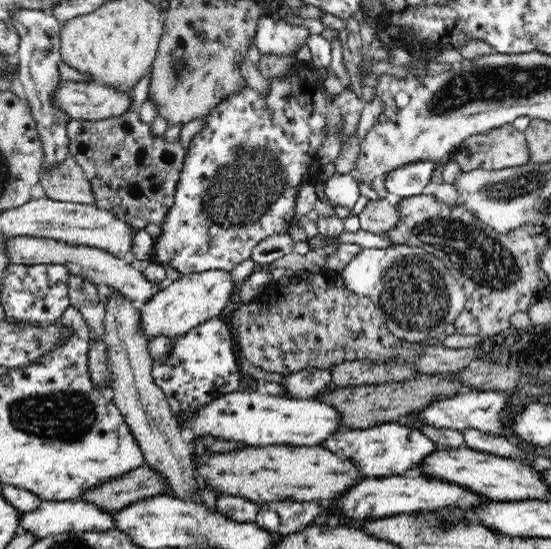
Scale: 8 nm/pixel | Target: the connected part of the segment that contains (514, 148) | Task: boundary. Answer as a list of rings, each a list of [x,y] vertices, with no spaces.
[[[512,123],[476,134],[472,138],[466,138],[460,146],[456,146],[446,159],[458,163],[460,172],[468,172],[476,169],[500,170],[514,166],[522,166],[528,162],[530,151],[526,137],[522,131],[518,131]]]

